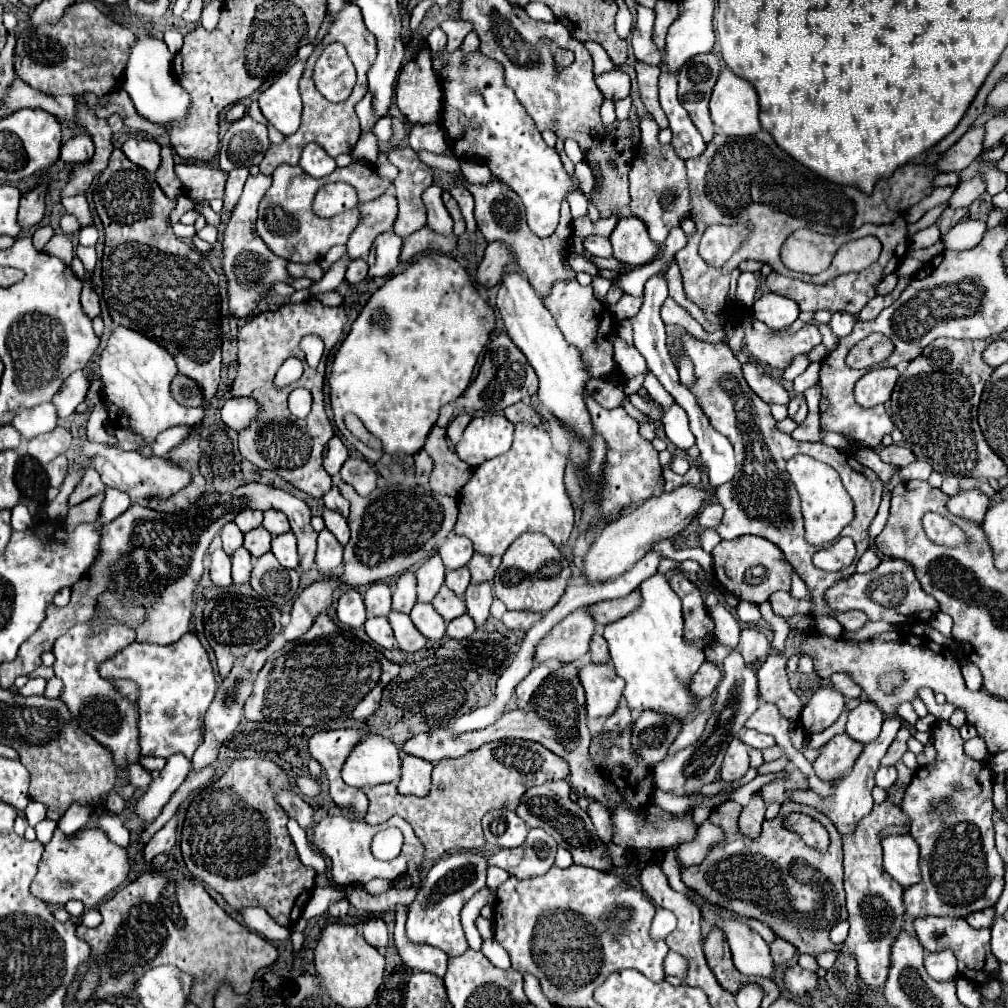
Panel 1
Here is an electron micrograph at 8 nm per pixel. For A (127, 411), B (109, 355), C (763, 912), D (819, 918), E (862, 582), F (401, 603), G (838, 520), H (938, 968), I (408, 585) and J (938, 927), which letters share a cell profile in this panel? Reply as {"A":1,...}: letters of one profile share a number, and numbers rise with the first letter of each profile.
{"A":1,"B":1,"C":2,"D":2,"E":3,"F":4,"G":5,"H":6,"I":4,"J":7}

